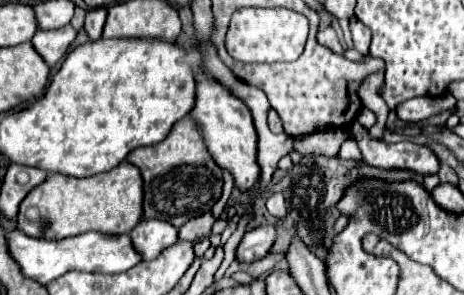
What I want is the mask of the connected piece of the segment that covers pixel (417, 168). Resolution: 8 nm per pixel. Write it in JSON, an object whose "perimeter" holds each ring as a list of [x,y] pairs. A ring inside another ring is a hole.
{"perimeter":[[[354,121],[348,129],[356,135],[356,141],[358,141],[358,147],[364,155],[364,161],[372,167],[408,169],[418,175],[438,173],[440,165],[438,165],[438,159],[430,147],[414,145],[408,141],[394,143],[394,145],[388,145],[384,141],[376,141],[358,121]]]}

